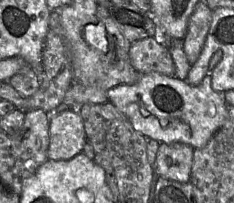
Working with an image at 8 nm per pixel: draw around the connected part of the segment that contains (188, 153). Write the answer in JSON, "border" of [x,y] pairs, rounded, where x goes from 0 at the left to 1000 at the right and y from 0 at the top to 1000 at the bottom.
{"border":[[[684,704],[658,837],[675,867],[774,901],[812,897],[829,729],[791,704]]]}

